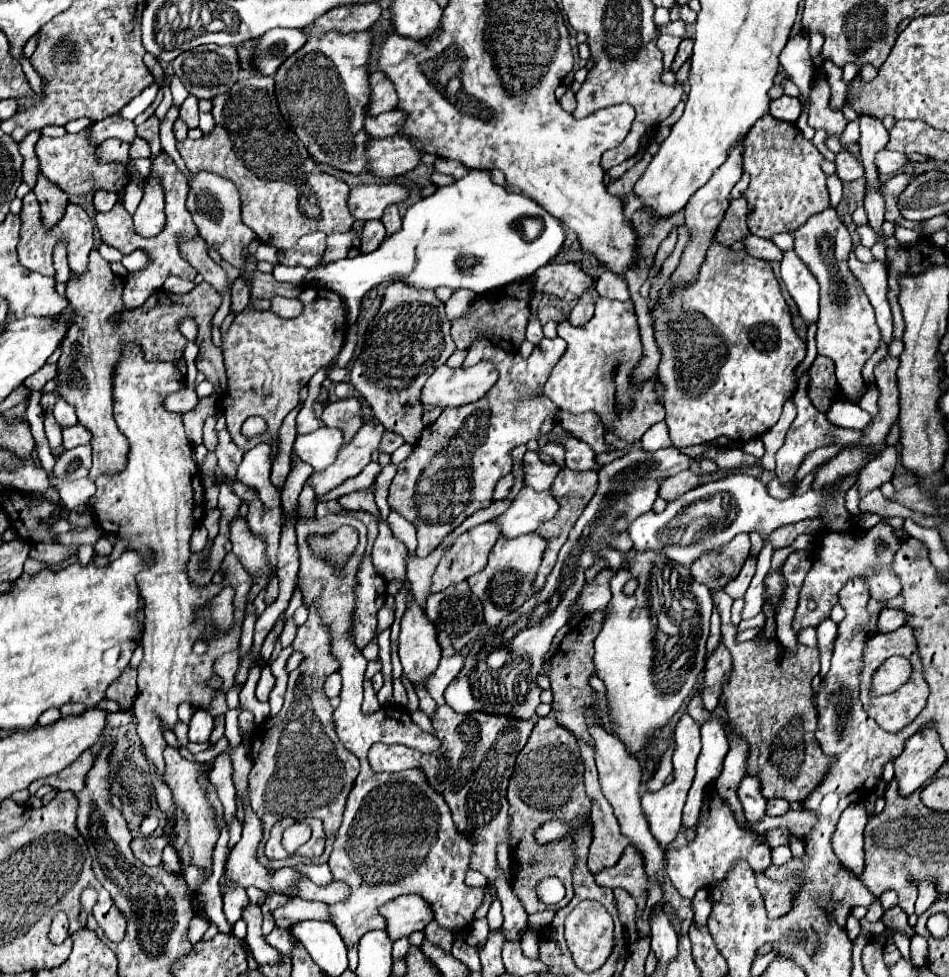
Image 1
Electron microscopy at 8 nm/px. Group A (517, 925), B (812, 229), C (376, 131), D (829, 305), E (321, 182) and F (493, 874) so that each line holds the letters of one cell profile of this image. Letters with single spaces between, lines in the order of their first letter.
A F
B D
C
E

